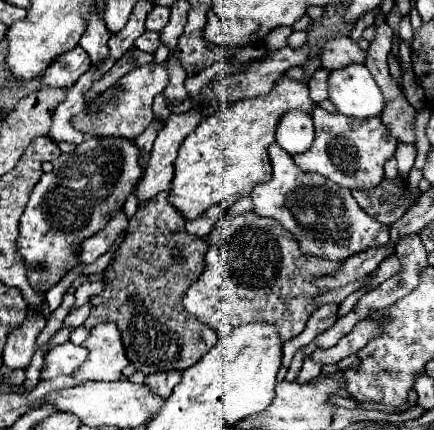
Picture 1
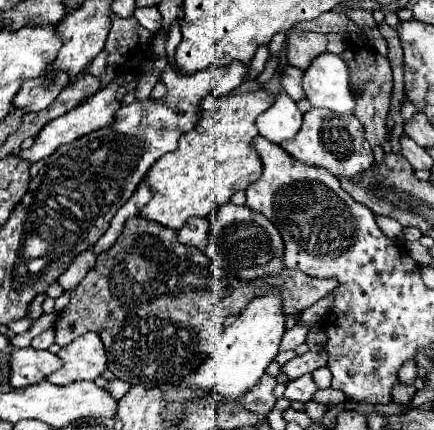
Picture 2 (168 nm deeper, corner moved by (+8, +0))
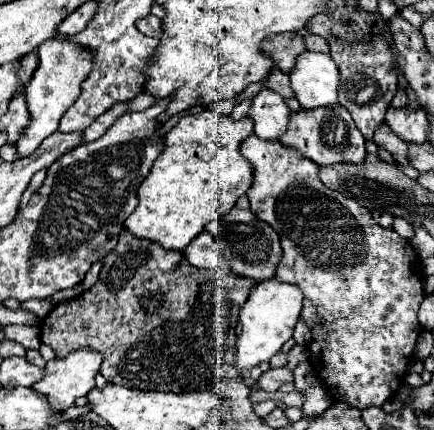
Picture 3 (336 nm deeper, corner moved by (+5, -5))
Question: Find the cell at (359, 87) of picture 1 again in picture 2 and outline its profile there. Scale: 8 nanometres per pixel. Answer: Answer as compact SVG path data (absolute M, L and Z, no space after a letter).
M318 54L304 70L304 94L314 108L328 108L338 114L352 114L354 96L350 94L348 64L338 54Z

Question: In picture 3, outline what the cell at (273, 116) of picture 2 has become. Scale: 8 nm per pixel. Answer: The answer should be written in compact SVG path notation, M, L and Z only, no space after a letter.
M261 89L253 99L249 115L255 123L255 135L259 139L277 141L281 135L287 133L291 109L279 93L271 89Z

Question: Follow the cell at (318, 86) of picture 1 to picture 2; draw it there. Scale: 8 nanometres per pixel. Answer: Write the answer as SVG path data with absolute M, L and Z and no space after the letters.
M284 66L284 70L282 70L282 86L284 86L286 94L294 102L298 102L298 100L304 98L302 84L300 84L302 82L302 76L304 76L304 72L298 70L298 68L294 68L294 66Z

